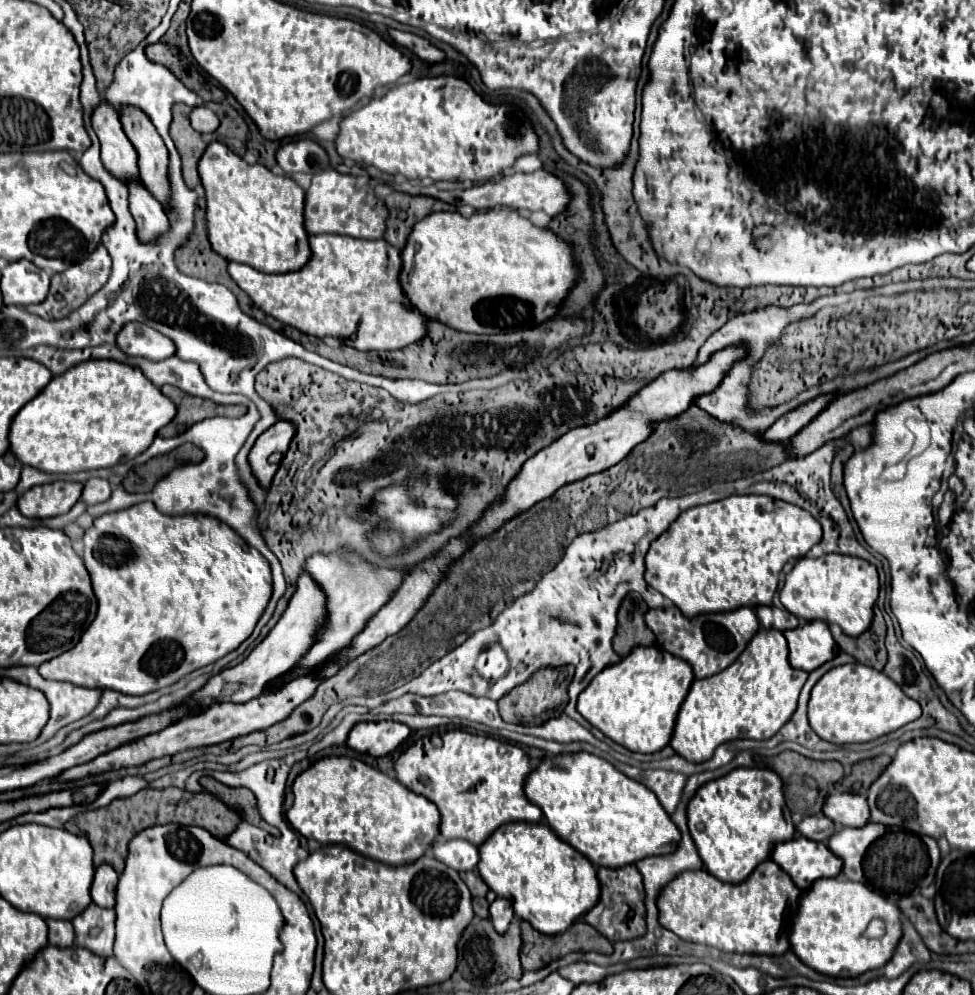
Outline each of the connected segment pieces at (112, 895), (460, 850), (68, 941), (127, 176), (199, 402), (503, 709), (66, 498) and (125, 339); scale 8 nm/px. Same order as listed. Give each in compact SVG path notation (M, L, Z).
M100 865L94 873L90 889L92 901L100 907L112 909L116 905L116 883L118 883L118 873L108 865Z
M436 839L430 853L456 871L472 871L480 859L478 847L464 839Z
M46 919L46 923L48 923L50 945L58 945L58 947L72 947L74 945L74 927L70 921Z
M102 101L92 115L94 131L102 145L102 163L104 167L122 183L140 181L138 173L138 153L128 141L122 123L116 111Z
M164 385L160 387L160 391L172 399L172 403L176 405L176 417L160 429L160 433L164 437L172 437L176 433L186 431L188 427L192 427L194 423L208 419L208 417L216 417L216 415L224 415L224 417L240 417L246 413L246 407L242 405L216 405L214 401L208 399L200 399L194 395L188 395L184 391L180 391L174 385Z
M570 667L540 669L526 683L514 687L506 697L498 701L502 719L506 723L516 723L516 725L538 725L556 715L562 715L564 705L568 703L568 683L572 681L572 675L574 671Z
M48 483L28 489L24 495L20 495L16 507L24 517L32 519L46 519L64 515L72 509L72 505L80 499L82 485L80 483Z
M138 321L122 327L116 337L116 345L130 357L144 357L152 361L172 357L176 349L166 335L160 335L156 329Z

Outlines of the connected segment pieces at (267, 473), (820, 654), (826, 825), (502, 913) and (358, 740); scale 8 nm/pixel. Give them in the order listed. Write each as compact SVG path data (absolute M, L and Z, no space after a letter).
M278 421L256 439L256 443L248 455L248 461L250 461L252 473L256 473L256 477L260 479L260 487L264 487L264 489L270 487L270 481L278 469L278 463L272 465L272 463L268 463L268 459L274 453L284 455L292 435L294 435L294 425L288 421Z
M808 621L784 633L790 649L790 663L802 671L814 671L838 655L836 641L822 621Z
M820 815L820 817L806 817L802 823L796 825L796 831L812 841L824 841L828 843L828 837L832 837L832 833L836 833L836 825Z
M496 899L492 905L490 905L490 919L494 923L494 929L498 933L506 933L510 921L514 919L514 909L512 909L512 903L508 899Z
M396 721L358 723L348 735L348 745L360 753L384 757L400 747L410 737L410 733L412 729L408 725Z

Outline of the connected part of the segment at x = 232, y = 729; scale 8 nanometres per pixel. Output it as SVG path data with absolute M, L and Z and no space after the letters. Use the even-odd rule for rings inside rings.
M306 675L300 679L294 679L286 685L282 685L280 689L272 691L272 693L262 693L260 697L248 701L248 703L214 703L208 711L200 713L200 715L192 715L192 717L184 717L172 725L168 725L164 731L134 739L132 743L124 743L124 747L116 747L104 755L98 755L96 759L84 763L84 765L76 765L70 767L68 771L62 771L60 775L56 775L56 783L68 783L68 781L76 781L76 779L84 779L88 775L98 775L104 771L112 771L112 769L124 769L124 767L140 767L152 759L160 759L164 755L174 755L178 751L186 751L186 749L194 749L194 747L206 747L206 745L218 745L224 741L232 741L236 737L254 733L254 731L262 731L272 727L278 721L284 721L300 703L304 703L306 699L310 699L316 691L316 687L322 681Z

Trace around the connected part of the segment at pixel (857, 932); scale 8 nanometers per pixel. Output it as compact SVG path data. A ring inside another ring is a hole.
M818 879L800 899L800 911L794 917L790 943L792 951L812 969L832 977L858 977L866 971L880 969L896 951L902 935L902 911L882 895L876 895L862 883L848 879ZM872 917L886 921L886 935L880 939L866 939L862 933Z

